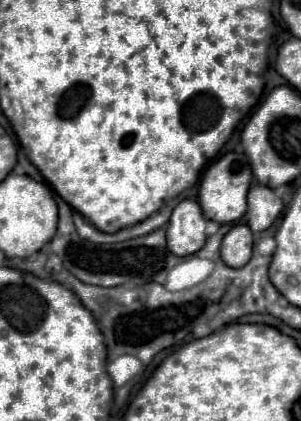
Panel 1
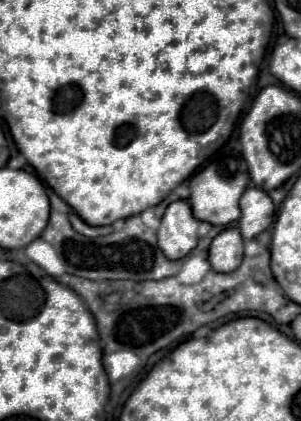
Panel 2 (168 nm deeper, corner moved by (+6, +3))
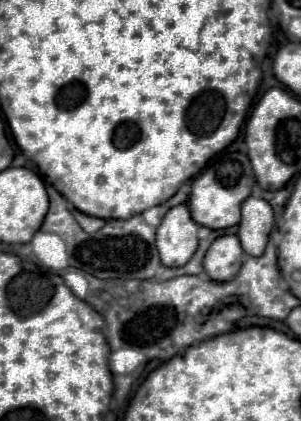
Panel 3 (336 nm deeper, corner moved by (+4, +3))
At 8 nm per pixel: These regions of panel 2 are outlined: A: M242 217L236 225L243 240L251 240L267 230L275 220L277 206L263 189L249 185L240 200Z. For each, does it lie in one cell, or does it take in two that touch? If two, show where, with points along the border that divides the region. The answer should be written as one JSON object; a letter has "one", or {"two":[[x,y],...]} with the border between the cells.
{"A":"one"}

